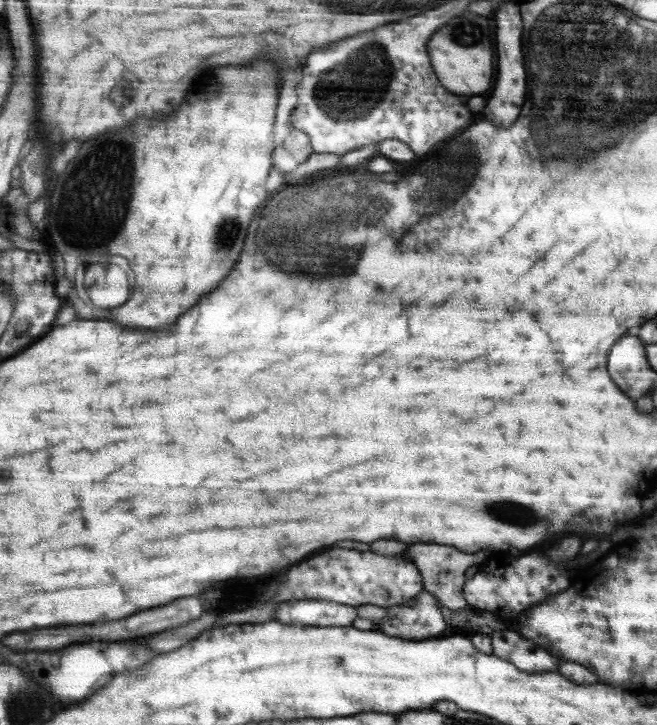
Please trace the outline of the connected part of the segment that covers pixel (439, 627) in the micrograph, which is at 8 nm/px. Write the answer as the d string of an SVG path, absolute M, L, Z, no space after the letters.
M422 590L415 599L418 604L414 607L397 605L388 608L388 614L375 628L380 628L388 636L398 636L414 642L444 636L446 622L436 606L433 593Z

